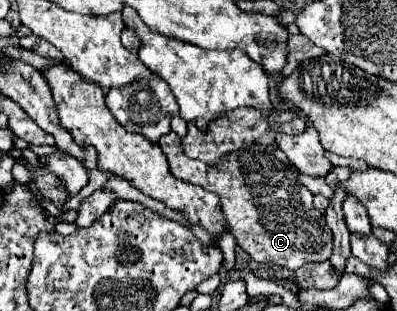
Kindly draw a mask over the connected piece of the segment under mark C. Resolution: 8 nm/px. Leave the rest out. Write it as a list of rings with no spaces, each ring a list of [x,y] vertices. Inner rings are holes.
[[[175,132],[161,136],[159,146],[169,160],[171,174],[175,178],[189,182],[189,184],[197,184],[221,198],[221,208],[223,208],[223,216],[229,224],[229,230],[235,236],[237,244],[249,254],[251,260],[255,260],[259,264],[267,264],[267,266],[289,268],[289,270],[297,270],[309,262],[329,260],[329,256],[333,252],[333,232],[325,224],[325,216],[319,210],[315,210],[313,194],[305,186],[301,186],[301,182],[299,182],[301,172],[297,172],[297,168],[283,156],[281,150],[243,148],[243,152],[233,152],[231,156],[225,156],[219,166],[211,168],[207,164],[201,164],[199,160],[187,158],[181,148],[181,138]]]

